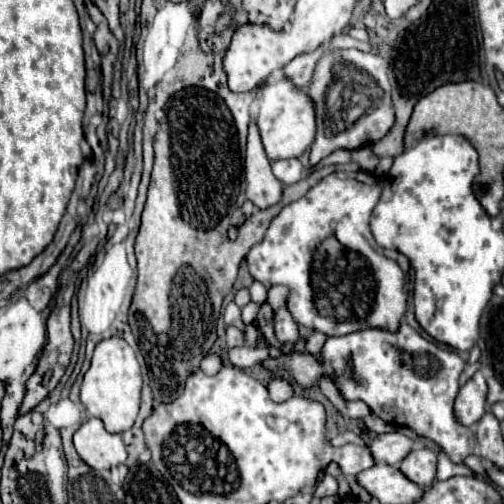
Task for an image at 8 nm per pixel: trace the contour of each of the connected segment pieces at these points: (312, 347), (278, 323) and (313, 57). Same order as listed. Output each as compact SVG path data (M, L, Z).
M313 331L311 335L307 335L305 337L305 349L309 351L309 353L319 353L319 349L321 349L321 345L325 343L325 339L327 339L327 335L323 335L323 333L319 333L319 331Z
M281 307L281 309L275 313L275 335L277 335L277 339L279 339L281 343L285 343L285 341L293 343L293 341L299 339L297 325L295 325L291 313L289 313L285 307Z
M319 47L319 49L313 51L313 53L305 53L305 55L295 57L293 61L289 61L289 63L283 67L283 77L291 79L293 87L299 89L299 91L303 91L303 89L309 85L309 81L311 81L313 69L315 69L321 53L323 53L323 49Z

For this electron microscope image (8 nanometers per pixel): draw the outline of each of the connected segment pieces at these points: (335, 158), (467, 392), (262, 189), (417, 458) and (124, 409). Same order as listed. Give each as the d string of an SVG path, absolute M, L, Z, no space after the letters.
M339 149L339 151L335 151L333 155L329 155L327 159L323 159L317 167L323 167L323 165L333 165L333 163L349 163L349 161L351 161L351 153L349 153L349 151Z
M477 371L461 389L455 401L455 415L463 425L477 423L485 413L487 383L481 371Z
M251 119L249 123L245 175L247 175L247 199L253 201L255 207L265 209L281 199L283 183L271 171L271 163L263 151L255 119Z
M415 449L401 461L399 469L419 487L429 487L437 477L437 453L431 449Z
M109 337L97 343L91 367L81 383L81 403L91 417L99 417L109 433L123 433L133 427L139 413L141 370L135 351L121 337Z

